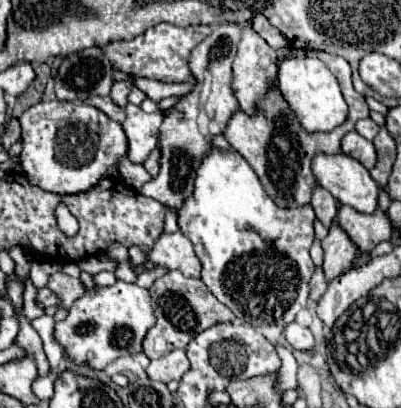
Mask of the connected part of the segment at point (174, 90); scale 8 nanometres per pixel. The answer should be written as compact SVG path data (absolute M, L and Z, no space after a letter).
M136 78L134 84L146 94L146 98L158 102L162 98L170 98L170 96L180 96L184 92L190 92L190 84L160 84L156 80L144 80L144 78Z

